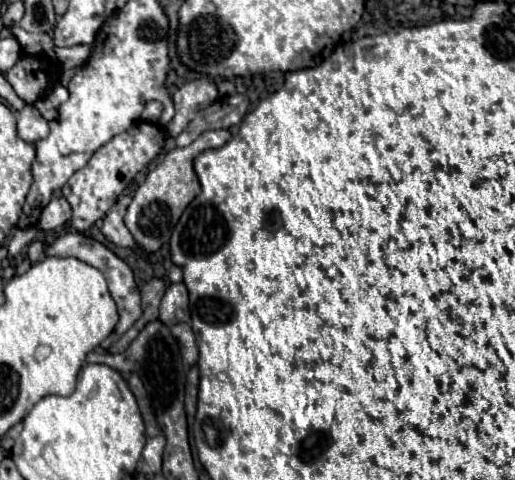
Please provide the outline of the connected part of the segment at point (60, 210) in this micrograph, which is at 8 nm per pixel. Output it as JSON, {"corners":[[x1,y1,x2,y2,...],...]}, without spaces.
{"corners":[[54,196,50,200,50,204,42,210,40,220,38,220,38,228,40,230,56,230,66,226,66,222,72,216,72,206,68,204,68,200,64,196]]}

